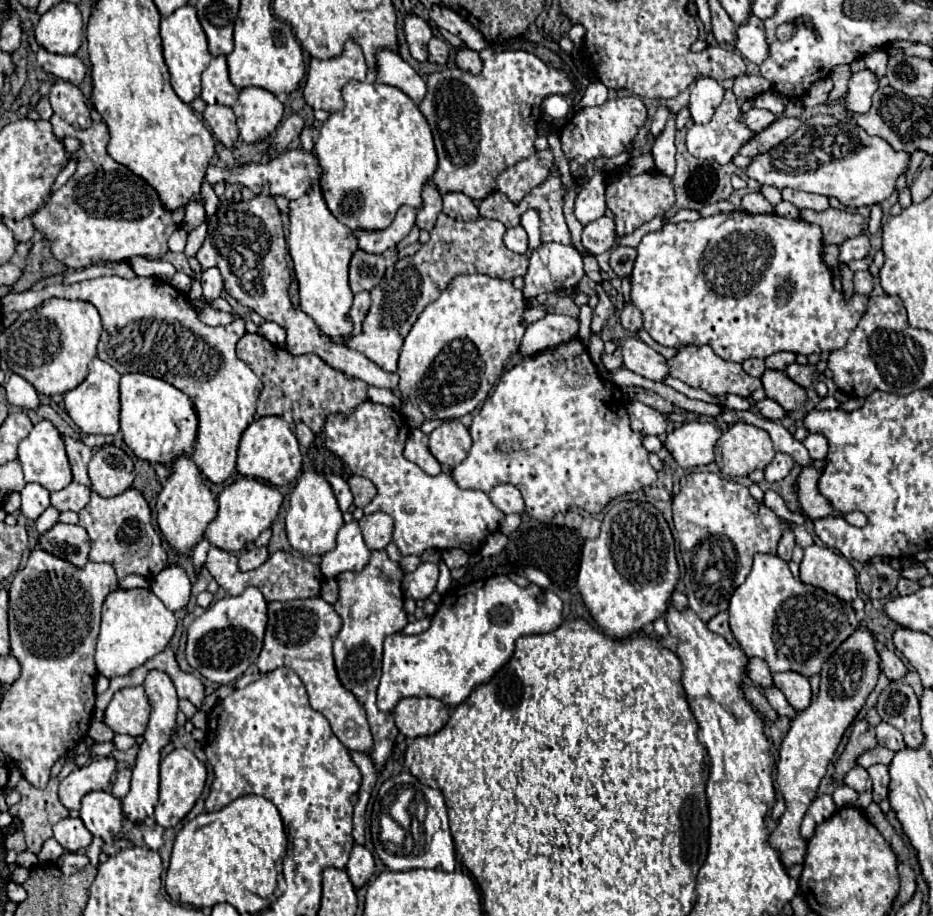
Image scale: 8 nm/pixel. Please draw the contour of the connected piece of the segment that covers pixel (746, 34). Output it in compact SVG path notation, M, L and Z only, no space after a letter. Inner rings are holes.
M749 16L747 24L735 28L735 48L747 58L749 62L761 64L767 58L767 42L763 22L757 16Z

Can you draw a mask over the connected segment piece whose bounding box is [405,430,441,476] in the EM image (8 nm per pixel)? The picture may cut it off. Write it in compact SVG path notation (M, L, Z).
M411 430L407 442L405 442L405 458L413 464L417 464L423 472L429 476L437 476L441 472L441 464L433 458L433 454L427 448L429 436L421 430Z

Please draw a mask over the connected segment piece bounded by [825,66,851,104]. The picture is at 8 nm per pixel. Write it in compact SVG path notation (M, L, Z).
M839 66L839 68L835 68L831 72L833 90L831 90L831 94L829 94L829 98L827 98L825 104L833 104L833 102L841 102L843 100L845 92L847 92L847 80L849 80L849 76L851 76L849 66Z

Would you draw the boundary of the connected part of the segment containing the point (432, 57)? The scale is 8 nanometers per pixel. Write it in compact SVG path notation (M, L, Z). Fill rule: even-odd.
M431 38L429 40L429 62L443 66L443 64L447 64L447 58L449 58L447 44L441 38Z

